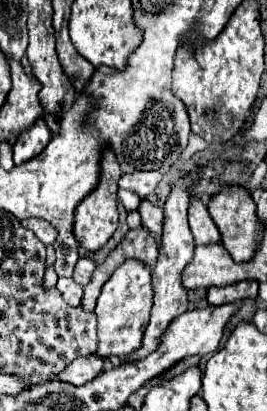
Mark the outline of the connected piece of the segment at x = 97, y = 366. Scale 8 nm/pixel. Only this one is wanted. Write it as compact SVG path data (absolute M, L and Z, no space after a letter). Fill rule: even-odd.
M87 355L87 357L79 357L73 363L69 363L63 369L63 373L57 375L57 379L67 381L67 383L79 387L79 385L91 381L97 373L101 373L101 369L103 369L101 359L97 355Z

